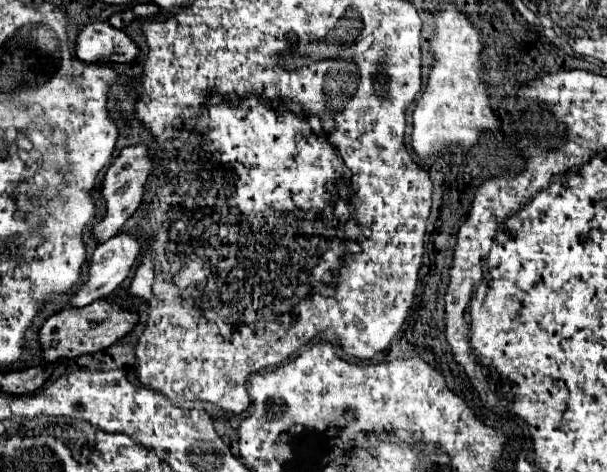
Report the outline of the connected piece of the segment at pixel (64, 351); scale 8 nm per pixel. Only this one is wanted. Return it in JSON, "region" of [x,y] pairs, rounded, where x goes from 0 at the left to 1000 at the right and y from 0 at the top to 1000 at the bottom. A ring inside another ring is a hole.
{"region":[[[160,636],[137,653],[114,653],[100,657],[87,669],[81,669],[68,695],[64,695],[64,733],[71,742],[68,758],[71,771],[87,771],[100,758],[127,758],[137,750],[153,750],[163,742],[180,737],[186,725],[203,716],[226,682],[222,661],[209,661],[199,648],[173,636]],[[150,682],[160,682],[160,691],[150,695]]]}

